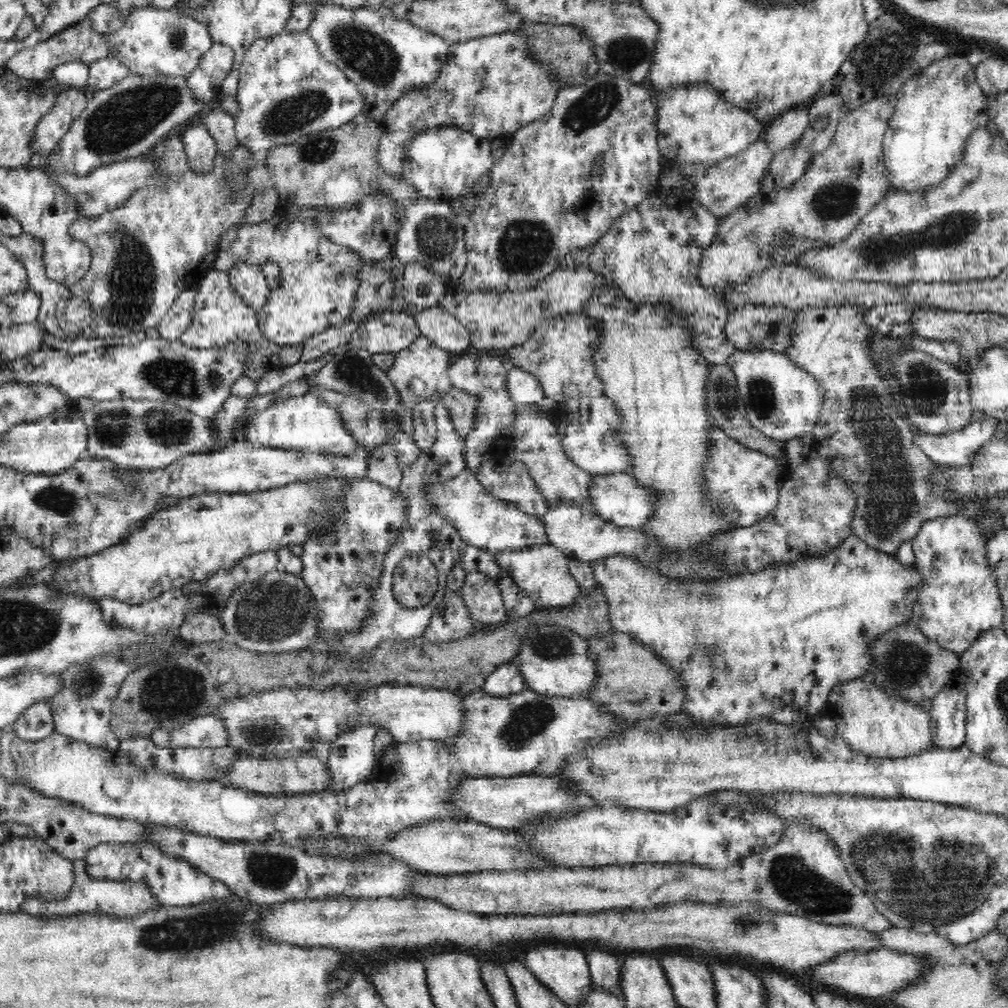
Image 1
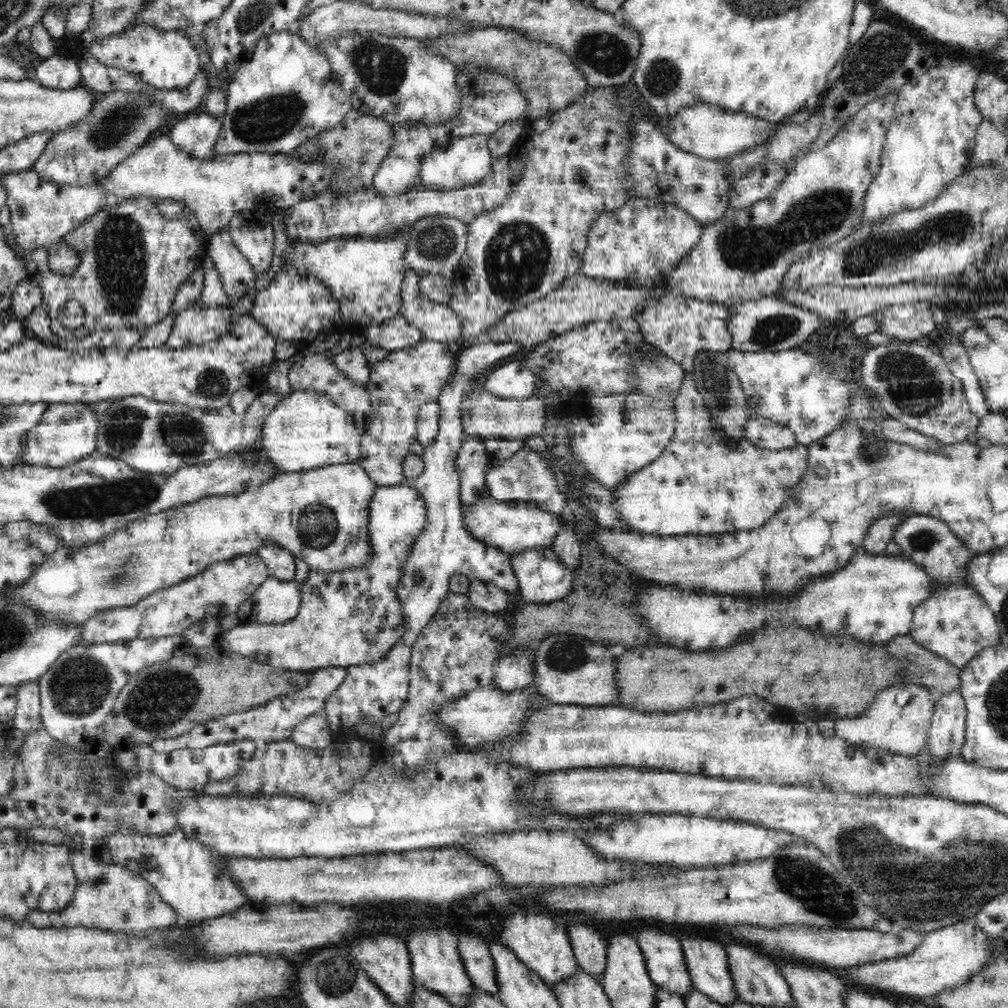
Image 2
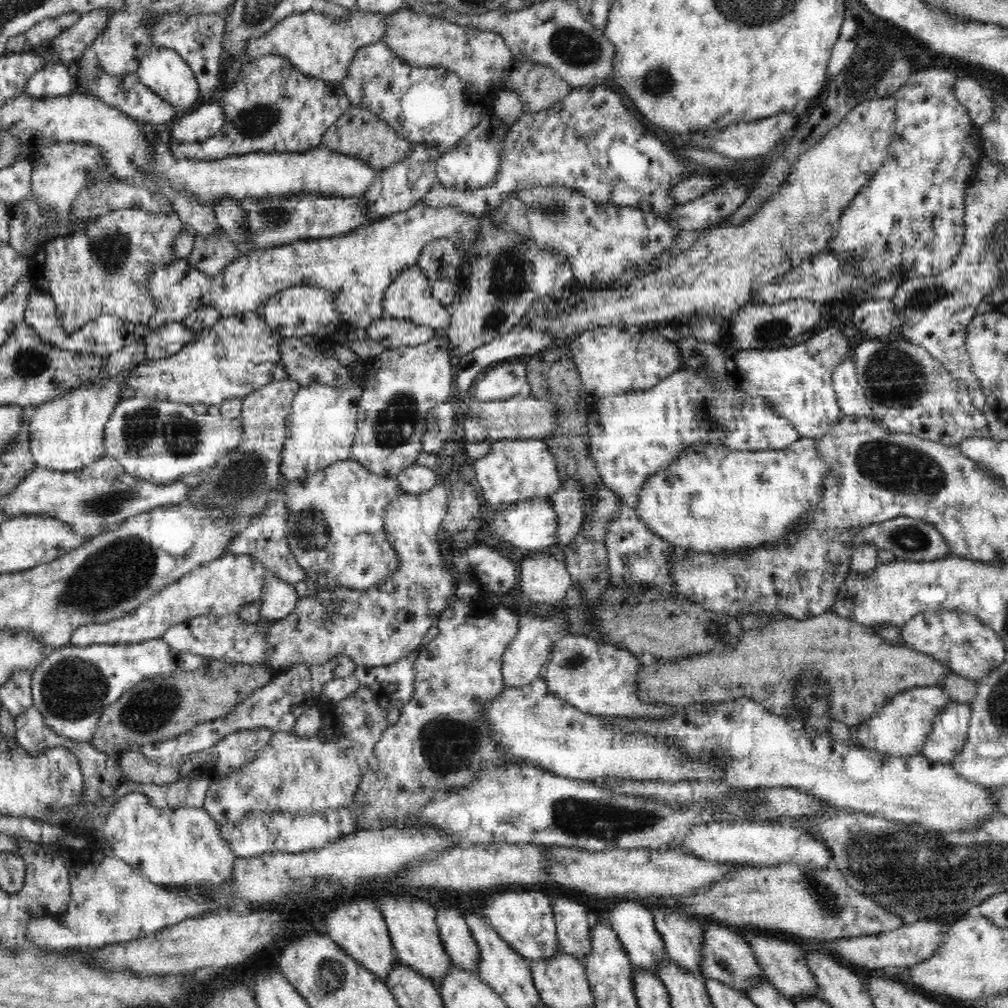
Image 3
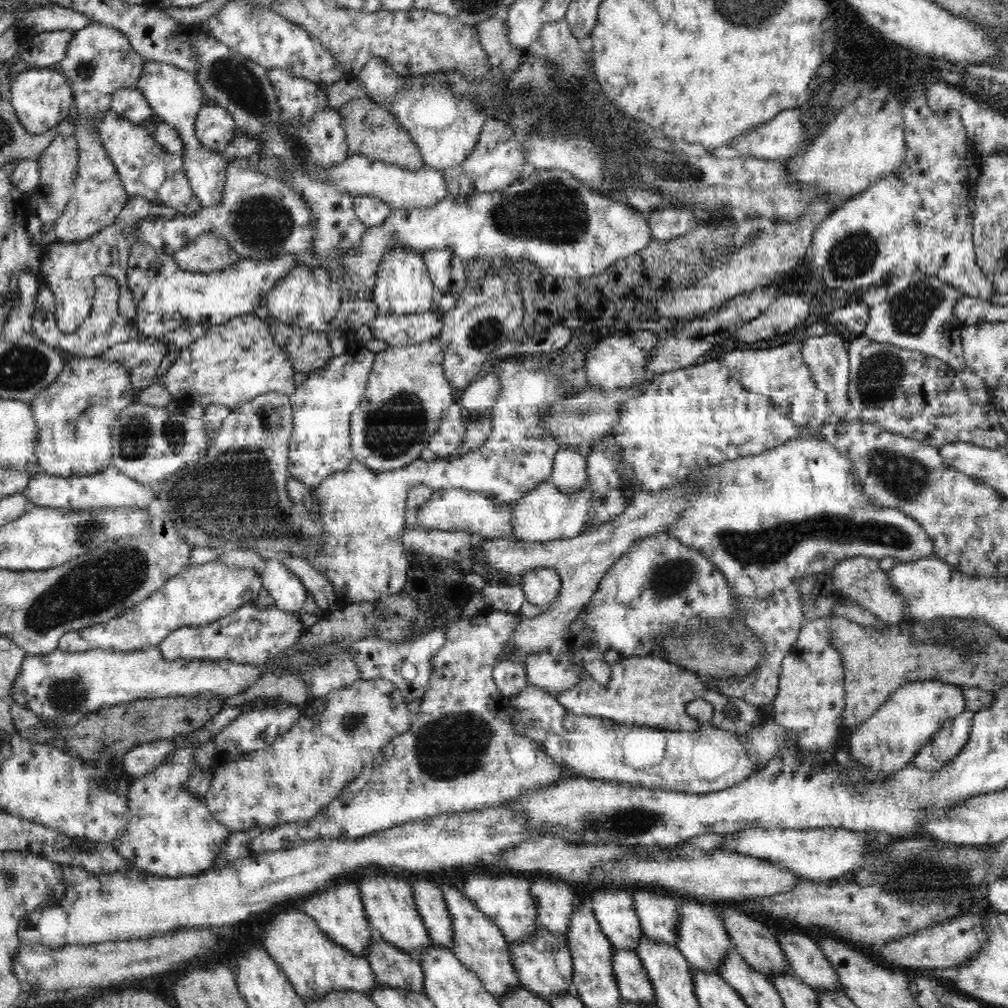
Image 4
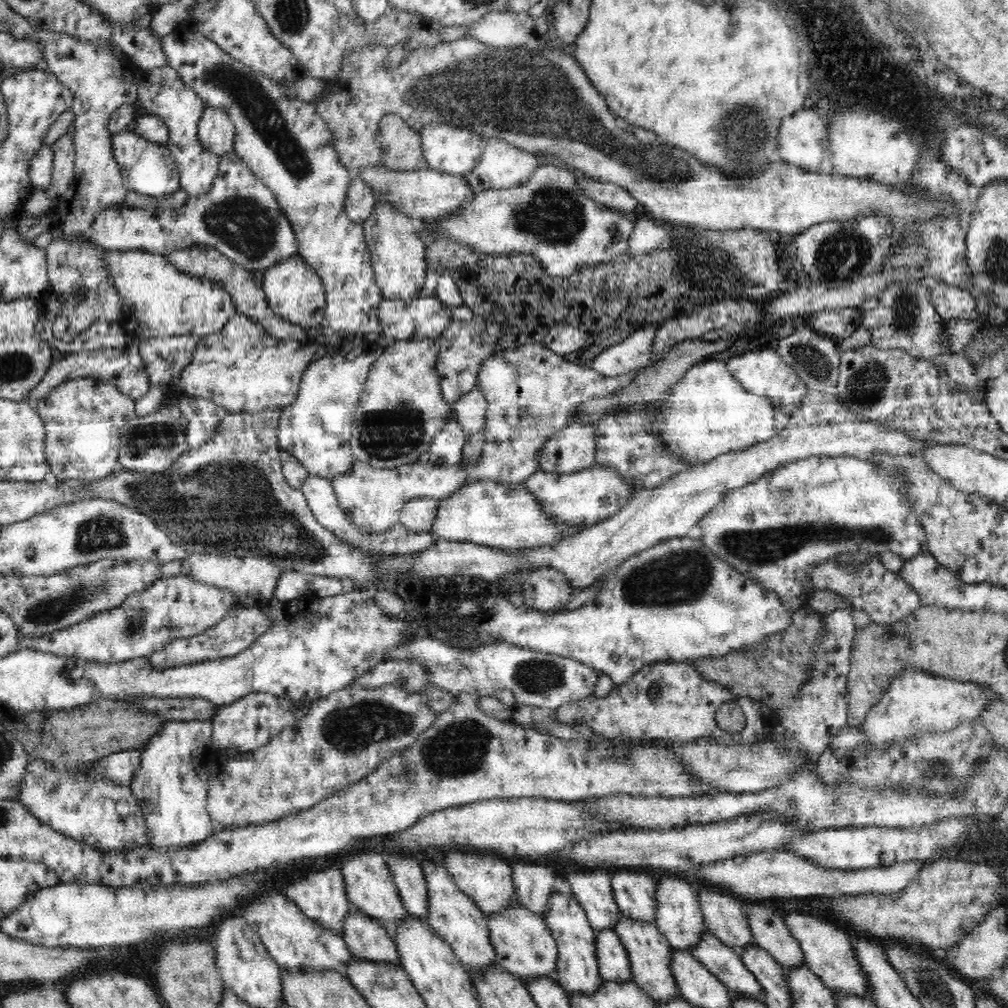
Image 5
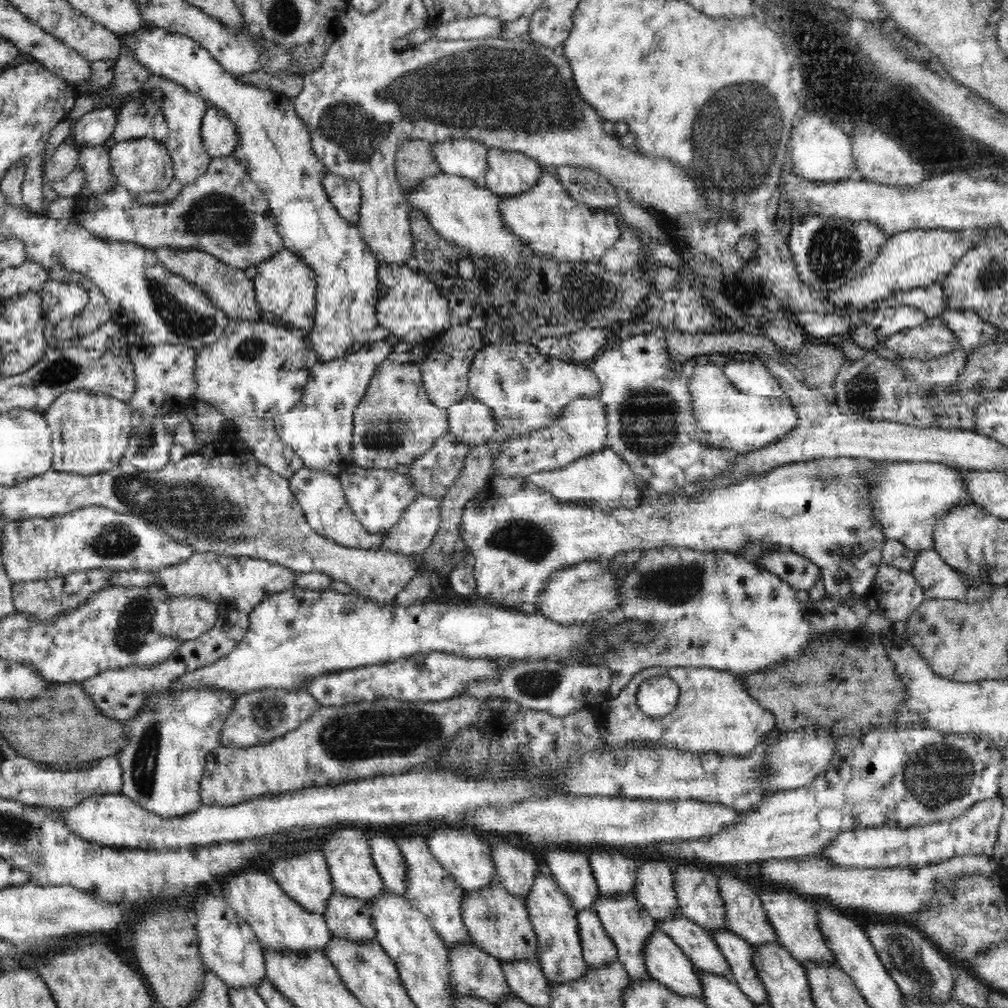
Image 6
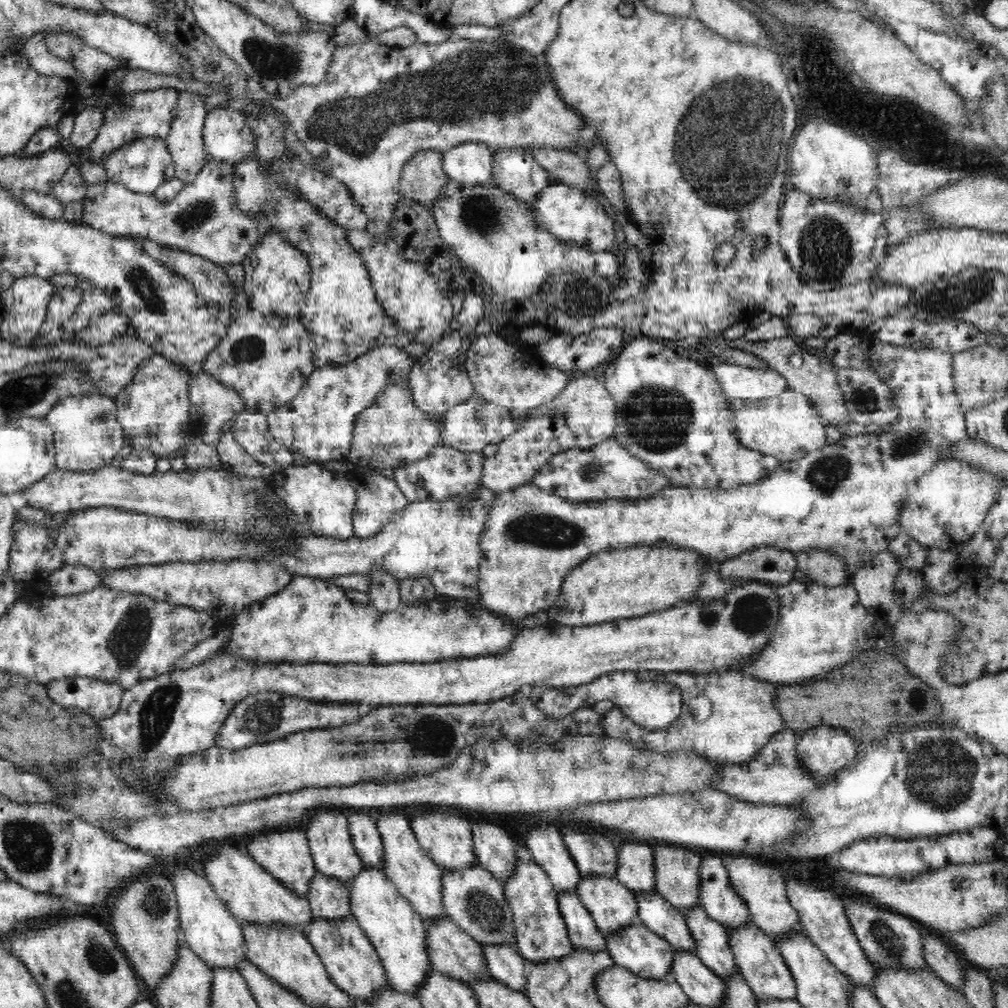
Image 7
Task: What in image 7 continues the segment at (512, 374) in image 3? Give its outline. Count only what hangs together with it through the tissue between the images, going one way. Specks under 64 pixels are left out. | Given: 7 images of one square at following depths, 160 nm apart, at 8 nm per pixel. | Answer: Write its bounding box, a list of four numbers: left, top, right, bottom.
[441,393,516,452]

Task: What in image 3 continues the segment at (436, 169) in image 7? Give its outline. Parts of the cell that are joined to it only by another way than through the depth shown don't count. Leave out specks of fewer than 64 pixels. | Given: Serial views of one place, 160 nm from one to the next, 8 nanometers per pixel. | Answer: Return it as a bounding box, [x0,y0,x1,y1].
[321,104,412,171]

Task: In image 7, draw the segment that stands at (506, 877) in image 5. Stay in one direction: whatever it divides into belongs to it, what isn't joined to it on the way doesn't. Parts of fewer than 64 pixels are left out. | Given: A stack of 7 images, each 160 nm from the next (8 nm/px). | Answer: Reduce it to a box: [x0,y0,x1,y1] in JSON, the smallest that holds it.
[408,811,478,870]

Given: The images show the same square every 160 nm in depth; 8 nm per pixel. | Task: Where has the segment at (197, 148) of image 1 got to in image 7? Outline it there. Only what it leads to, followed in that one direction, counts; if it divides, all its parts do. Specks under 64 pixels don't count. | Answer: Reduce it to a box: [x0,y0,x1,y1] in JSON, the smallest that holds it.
[202,107,256,164]

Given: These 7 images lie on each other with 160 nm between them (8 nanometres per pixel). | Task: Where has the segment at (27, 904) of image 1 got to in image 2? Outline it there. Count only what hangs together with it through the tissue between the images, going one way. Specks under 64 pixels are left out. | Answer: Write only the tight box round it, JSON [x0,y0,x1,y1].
[27,849,177,938]

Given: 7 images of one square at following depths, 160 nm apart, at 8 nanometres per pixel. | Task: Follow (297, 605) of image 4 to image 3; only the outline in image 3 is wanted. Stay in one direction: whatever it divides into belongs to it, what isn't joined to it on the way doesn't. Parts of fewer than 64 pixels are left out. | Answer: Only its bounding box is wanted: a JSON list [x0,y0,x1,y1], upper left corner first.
[259,569,298,622]

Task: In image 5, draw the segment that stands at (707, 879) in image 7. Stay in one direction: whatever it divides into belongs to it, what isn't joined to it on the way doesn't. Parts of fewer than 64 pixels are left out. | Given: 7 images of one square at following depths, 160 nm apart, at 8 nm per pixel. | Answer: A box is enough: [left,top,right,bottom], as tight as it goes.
[746,902,806,970]

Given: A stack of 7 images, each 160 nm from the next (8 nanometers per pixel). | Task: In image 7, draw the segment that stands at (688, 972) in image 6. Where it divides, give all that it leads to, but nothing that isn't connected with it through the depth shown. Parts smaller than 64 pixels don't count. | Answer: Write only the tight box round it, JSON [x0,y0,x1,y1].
[605,921,674,980]

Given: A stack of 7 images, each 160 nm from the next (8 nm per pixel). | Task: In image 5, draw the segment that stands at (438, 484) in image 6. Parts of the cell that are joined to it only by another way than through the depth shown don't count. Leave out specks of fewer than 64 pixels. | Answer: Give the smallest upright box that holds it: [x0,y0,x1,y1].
[429,418,467,466]

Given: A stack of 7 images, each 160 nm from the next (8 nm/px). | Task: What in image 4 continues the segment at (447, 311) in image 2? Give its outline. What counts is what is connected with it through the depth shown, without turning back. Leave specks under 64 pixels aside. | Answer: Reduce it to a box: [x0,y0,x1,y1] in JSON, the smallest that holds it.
[372,245,434,315]

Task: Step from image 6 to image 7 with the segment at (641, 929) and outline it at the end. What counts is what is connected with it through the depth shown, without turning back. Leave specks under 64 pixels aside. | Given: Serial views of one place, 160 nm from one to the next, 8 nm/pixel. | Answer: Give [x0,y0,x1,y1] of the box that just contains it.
[575,877,639,936]

